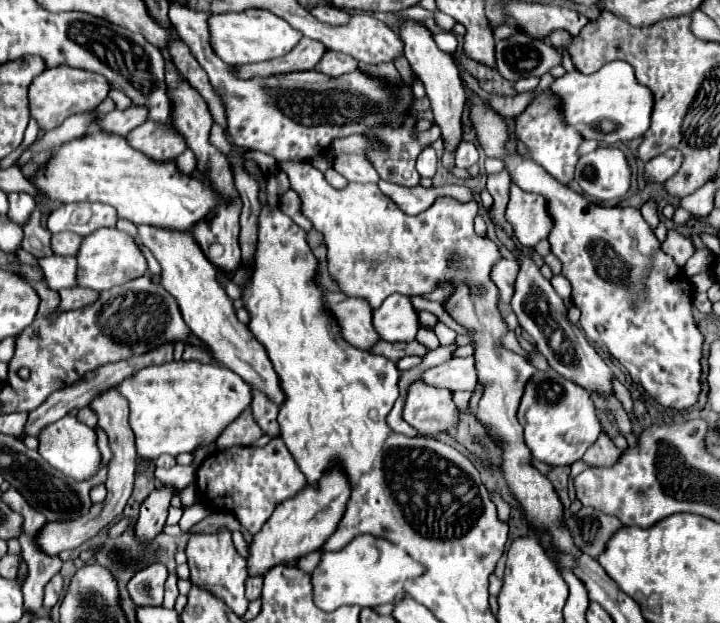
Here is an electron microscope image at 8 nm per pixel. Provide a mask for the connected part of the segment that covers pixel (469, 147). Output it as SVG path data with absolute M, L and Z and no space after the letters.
M461 140L459 146L457 146L457 150L455 150L455 164L457 164L457 168L469 168L469 166L473 166L477 160L479 160L477 148L475 148L471 142Z

